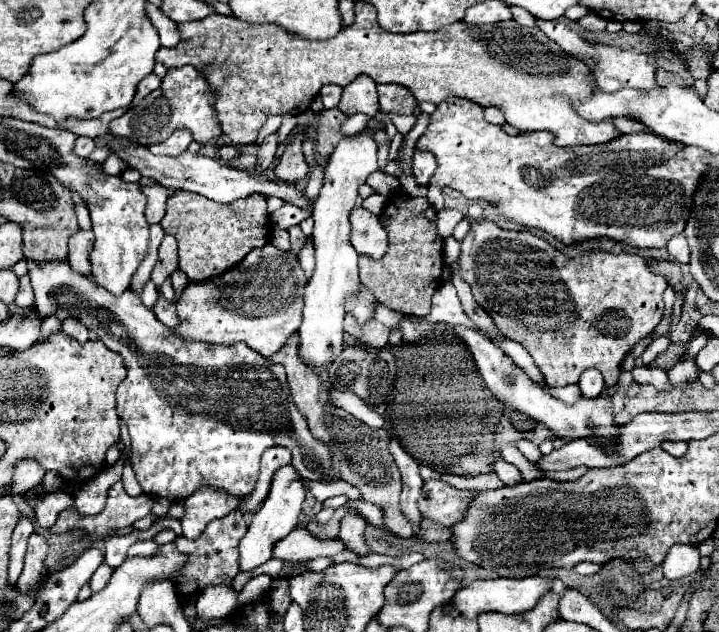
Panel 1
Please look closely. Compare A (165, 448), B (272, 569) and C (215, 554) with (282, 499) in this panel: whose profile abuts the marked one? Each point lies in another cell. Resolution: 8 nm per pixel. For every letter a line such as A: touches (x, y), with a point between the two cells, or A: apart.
A: touches (297, 473)
B: touches (262, 565)
C: touches (244, 534)

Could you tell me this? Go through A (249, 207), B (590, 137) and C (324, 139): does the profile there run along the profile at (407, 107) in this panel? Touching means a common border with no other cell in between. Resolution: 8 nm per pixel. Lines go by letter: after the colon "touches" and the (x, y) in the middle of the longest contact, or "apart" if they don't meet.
A: apart
B: touches (402, 87)
C: apart

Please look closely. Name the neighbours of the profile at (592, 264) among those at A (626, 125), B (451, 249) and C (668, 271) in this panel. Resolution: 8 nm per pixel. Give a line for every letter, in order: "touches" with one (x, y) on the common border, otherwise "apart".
A: apart
B: touches (459, 255)
C: touches (657, 273)

